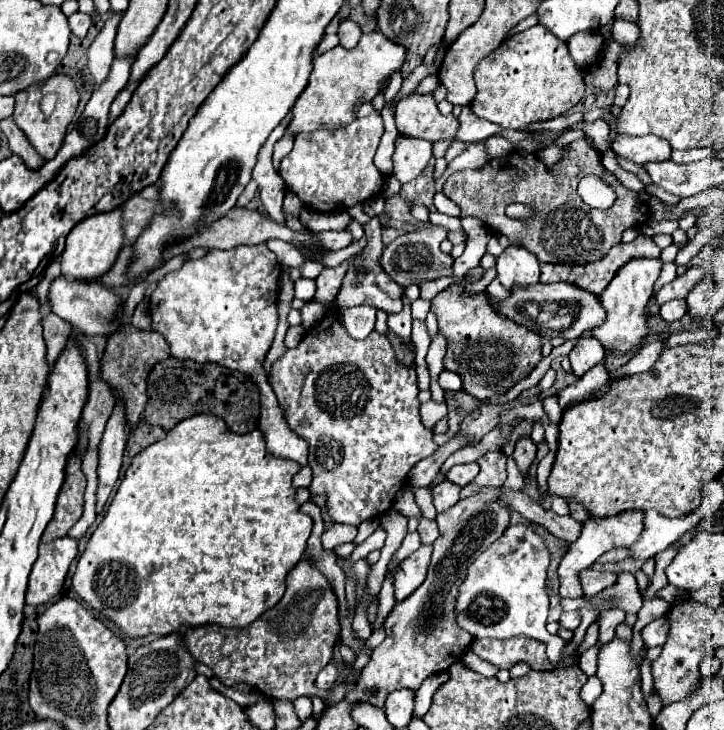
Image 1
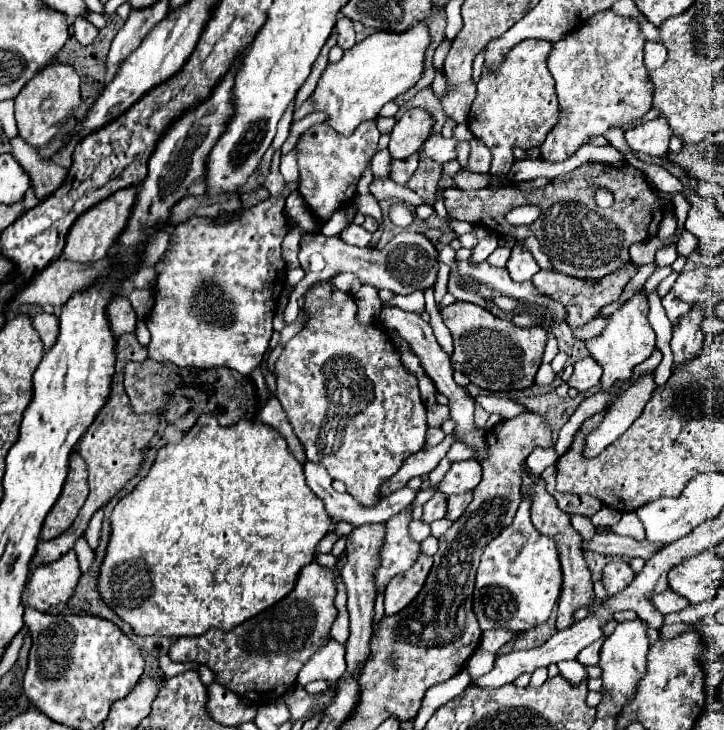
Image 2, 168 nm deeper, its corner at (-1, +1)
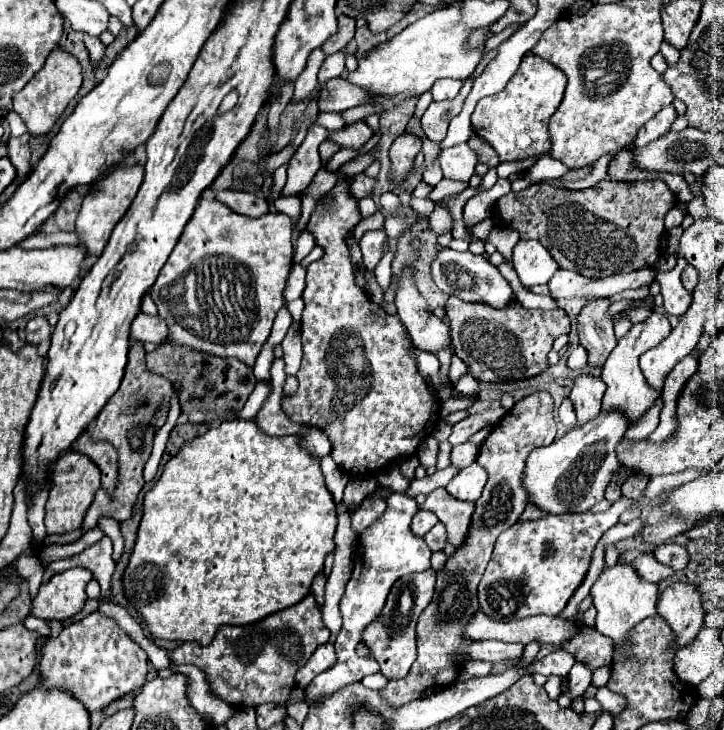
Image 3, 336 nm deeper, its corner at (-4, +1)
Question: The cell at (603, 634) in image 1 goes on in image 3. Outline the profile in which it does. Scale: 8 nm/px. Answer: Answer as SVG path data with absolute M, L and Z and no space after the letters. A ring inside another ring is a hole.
M575 662L575 666L571 668L569 672L569 692L567 694L561 694L557 700L563 708L567 708L571 704L571 700L575 696L583 696L585 688L591 684L591 670L587 664L581 664L581 662Z

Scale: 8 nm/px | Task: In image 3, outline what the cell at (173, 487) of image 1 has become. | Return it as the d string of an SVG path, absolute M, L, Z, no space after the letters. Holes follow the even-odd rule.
M233 420L233 422L221 422L219 426L211 426L205 434L185 442L181 450L165 464L159 480L155 486L145 494L143 498L143 518L137 528L137 540L133 546L133 552L129 556L127 568L123 572L123 594L129 600L129 604L141 614L145 620L149 632L153 638L161 640L197 640L199 644L209 644L217 632L219 626L231 624L231 626L245 626L251 622L257 622L273 612L279 612L283 608L289 608L297 604L301 598L305 598L311 590L311 582L317 572L323 570L325 554L335 548L333 536L335 536L335 504L325 488L323 474L319 468L319 460L311 458L305 450L297 446L295 436L269 436L261 432L261 428L255 424L255 420Z

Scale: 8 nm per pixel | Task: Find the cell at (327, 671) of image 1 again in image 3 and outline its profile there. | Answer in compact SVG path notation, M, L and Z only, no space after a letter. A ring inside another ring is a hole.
M323 644L321 648L317 648L313 652L313 656L307 660L307 664L297 672L295 680L297 680L297 686L299 688L307 688L307 684L321 672L333 668L337 662L337 654L335 654L335 648L333 644Z

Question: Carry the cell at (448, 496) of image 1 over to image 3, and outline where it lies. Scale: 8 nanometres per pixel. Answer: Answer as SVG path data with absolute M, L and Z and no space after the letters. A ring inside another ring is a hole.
M419 510L413 518L411 528L413 528L413 532L417 532L417 536L425 536L437 522L439 522L437 514L433 514L431 510Z

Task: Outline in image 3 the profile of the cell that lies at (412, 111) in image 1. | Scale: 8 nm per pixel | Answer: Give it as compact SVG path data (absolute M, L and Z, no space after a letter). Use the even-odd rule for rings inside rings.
M403 132L401 136L395 138L395 142L391 144L389 150L389 158L391 158L391 174L395 182L401 182L409 170L413 168L413 160L415 156L421 152L421 144L423 140L417 134L411 132Z

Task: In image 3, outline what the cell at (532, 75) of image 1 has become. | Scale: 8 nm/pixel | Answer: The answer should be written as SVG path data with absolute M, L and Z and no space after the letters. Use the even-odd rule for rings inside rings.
M527 54L521 60L515 76L499 94L481 98L477 102L471 116L473 132L495 148L501 162L517 162L531 156L541 156L549 152L549 134L545 132L545 124L557 110L557 104L561 104L563 90L565 74L557 66L545 62L541 56Z

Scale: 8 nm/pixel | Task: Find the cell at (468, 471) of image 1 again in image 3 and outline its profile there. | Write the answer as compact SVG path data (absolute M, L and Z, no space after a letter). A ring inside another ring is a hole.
M473 462L471 466L459 470L459 474L449 482L447 490L453 498L457 500L467 500L467 502L475 502L479 500L483 486L487 482L487 472L483 466L479 466L477 462Z

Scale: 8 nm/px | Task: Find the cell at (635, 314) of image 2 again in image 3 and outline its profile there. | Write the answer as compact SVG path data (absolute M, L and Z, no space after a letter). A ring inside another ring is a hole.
M653 312L645 322L633 324L631 330L617 342L615 350L609 354L609 358L603 364L601 378L607 384L607 390L603 396L603 410L609 410L609 408L623 410L629 416L629 422L635 424L641 418L641 414L653 406L653 402L659 398L659 392L653 392L647 386L645 376L641 374L641 368L639 368L639 356L643 352L647 352L649 348L655 348L657 344L661 344L661 340L665 340L669 336L669 332L671 332L671 326L669 326L669 320L665 318L665 314Z

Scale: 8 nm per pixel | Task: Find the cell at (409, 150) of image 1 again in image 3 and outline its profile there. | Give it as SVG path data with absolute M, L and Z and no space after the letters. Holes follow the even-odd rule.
M463 142L463 144L441 150L439 164L445 178L469 182L477 166L477 154Z

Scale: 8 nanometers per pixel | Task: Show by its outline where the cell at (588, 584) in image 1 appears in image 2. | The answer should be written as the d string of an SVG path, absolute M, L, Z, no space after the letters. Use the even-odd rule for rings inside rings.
M612 558L610 564L606 564L604 568L602 582L610 594L616 594L622 592L622 588L626 588L634 580L634 576L636 574L632 572L628 562L624 562L622 558Z

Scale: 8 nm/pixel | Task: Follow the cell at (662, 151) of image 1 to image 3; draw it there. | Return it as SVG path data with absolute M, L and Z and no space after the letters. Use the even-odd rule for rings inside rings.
M665 106L661 112L657 112L657 116L653 116L653 120L649 120L649 122L641 128L641 132L639 132L637 138L635 138L635 146L637 146L637 148L643 148L643 146L647 146L649 142L653 142L653 140L665 136L665 134L671 130L671 124L675 122L675 118L677 118L675 108L673 108L673 106Z

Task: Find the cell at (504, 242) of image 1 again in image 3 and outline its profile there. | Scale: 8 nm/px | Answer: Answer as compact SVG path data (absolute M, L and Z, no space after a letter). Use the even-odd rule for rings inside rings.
M641 268L637 272L617 274L617 276L609 276L609 278L597 278L597 280L583 278L577 272L569 272L569 270L557 270L547 286L555 300L557 298L591 300L591 298L601 298L601 296L615 296L617 292L623 292L627 288L651 284L653 278L655 276L649 268Z

